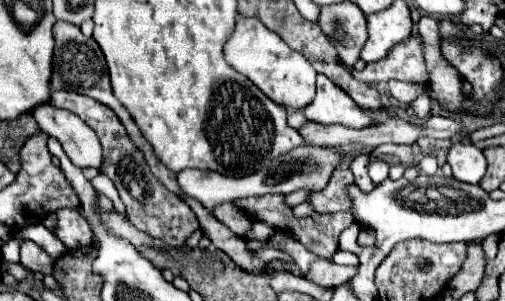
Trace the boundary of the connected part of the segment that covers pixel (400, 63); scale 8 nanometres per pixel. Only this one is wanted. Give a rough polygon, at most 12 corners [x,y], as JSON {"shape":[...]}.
{"shape":[[420,40],[396,44],[390,56],[350,70],[360,82],[426,86]]}

